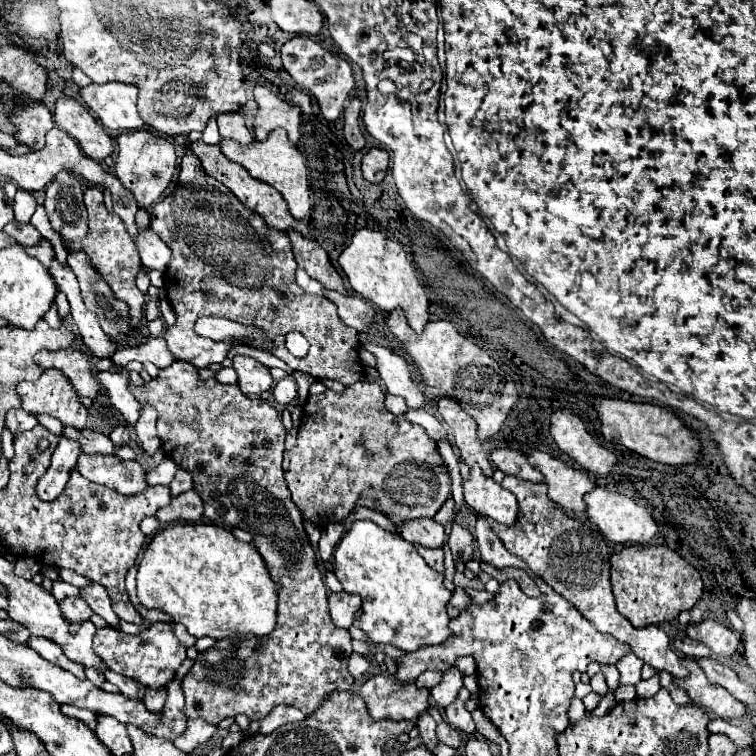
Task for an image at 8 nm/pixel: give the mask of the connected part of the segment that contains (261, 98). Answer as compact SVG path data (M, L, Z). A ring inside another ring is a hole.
M263 85L255 87L255 101L259 105L259 111L253 121L253 127L255 127L255 135L259 141L265 141L273 129L283 127L289 133L289 139L293 143L299 143L301 111L297 107L285 103L277 93L269 91Z

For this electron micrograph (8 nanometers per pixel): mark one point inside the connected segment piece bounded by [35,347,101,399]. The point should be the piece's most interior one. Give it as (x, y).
(76, 364)

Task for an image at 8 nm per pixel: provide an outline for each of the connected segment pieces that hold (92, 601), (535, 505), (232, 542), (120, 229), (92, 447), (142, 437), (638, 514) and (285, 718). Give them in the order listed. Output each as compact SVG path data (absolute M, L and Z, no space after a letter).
M93 583L91 587L81 589L81 593L83 593L83 599L89 603L89 607L97 615L101 615L107 621L107 625L111 625L113 629L119 627L121 619L115 615L113 607L111 607L111 601L109 601L109 595L107 595L107 591L99 583Z
M505 475L501 485L511 493L515 493L521 509L521 517L515 527L502 525L487 517L489 525L493 527L497 537L505 543L505 547L513 555L521 557L535 575L539 575L551 585L551 589L555 589L569 603L573 603L599 631L609 633L619 641L631 645L631 651L639 659L645 659L647 665L651 665L657 671L667 671L675 679L689 677L689 671L681 665L681 657L673 649L671 637L661 627L649 625L647 629L635 629L629 623L629 619L617 611L609 581L611 563L609 563L609 545L605 537L585 535L585 525L579 519L569 517L561 507L557 507L549 499L545 483L531 483L515 475Z
M179 523L159 531L145 547L137 573L137 595L149 609L161 609L175 623L185 625L193 637L263 637L275 629L277 585L271 581L265 561L251 543L239 541L223 525Z
M89 187L85 191L85 205L87 205L87 213L89 213L89 237L81 239L81 241L73 241L67 245L67 241L63 239L63 245L73 249L73 251L85 251L89 253L89 259L93 263L93 267L105 277L105 281L111 285L115 297L127 301L129 309L131 309L131 321L133 321L133 327L137 327L137 323L141 321L141 315L143 315L143 303L145 303L145 295L137 289L135 285L135 273L139 271L141 267L141 261L139 261L139 253L137 253L137 247L133 245L131 237L127 235L127 229L123 225L123 221L115 215L115 213L109 213L105 209L105 203L103 203L103 191L97 189L97 187Z
M65 427L63 435L77 439L81 443L83 453L87 453L87 455L115 455L121 447L125 447L125 445L115 445L107 435L91 431L91 429L79 431L73 427Z
M145 405L145 409L141 411L141 417L139 421L135 423L135 431L137 431L137 439L141 441L143 449L153 455L159 447L161 447L161 441L157 437L157 429L155 429L155 421L157 421L157 411L153 409L153 405Z
M595 487L591 493L585 495L585 503L587 503L587 517L591 519L591 523L595 523L601 529L601 533L613 543L645 545L659 531L659 525L653 519L653 515L643 505L639 505L635 499L625 497L621 493L609 491L605 487Z
M275 707L265 719L259 719L259 721L251 721L251 727L249 727L249 733L273 733L275 729L279 729L281 725L285 723L295 723L295 721L301 721L305 715L299 711L299 709L293 709L293 707Z

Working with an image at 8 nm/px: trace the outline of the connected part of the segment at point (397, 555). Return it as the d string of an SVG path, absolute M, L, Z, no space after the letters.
M357 521L337 543L333 557L335 575L343 589L363 599L359 627L373 643L391 643L399 649L415 651L453 637L447 615L447 603L453 593L443 585L443 573L433 571L403 537L383 531L373 521Z

